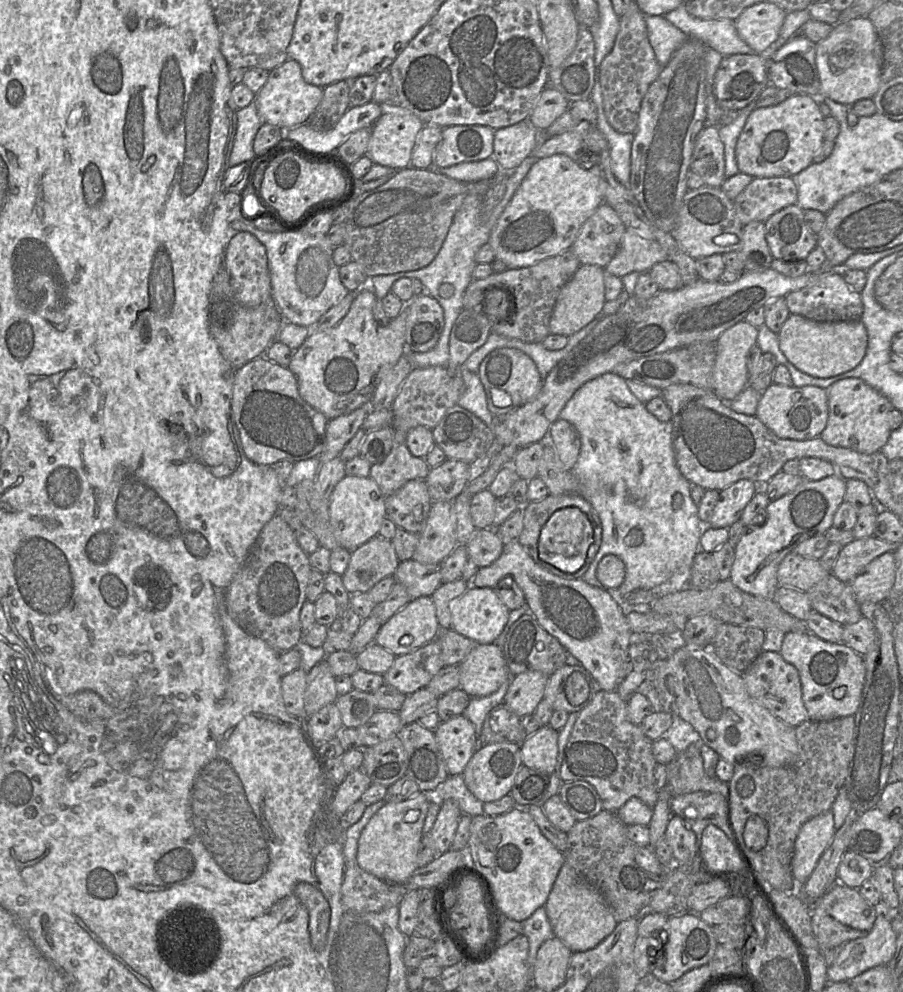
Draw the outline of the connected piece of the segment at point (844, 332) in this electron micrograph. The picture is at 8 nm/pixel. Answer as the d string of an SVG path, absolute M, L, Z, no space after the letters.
M792 313L777 334L779 348L788 361L800 372L815 378L830 378L856 368L868 344L867 330L861 321L817 322Z

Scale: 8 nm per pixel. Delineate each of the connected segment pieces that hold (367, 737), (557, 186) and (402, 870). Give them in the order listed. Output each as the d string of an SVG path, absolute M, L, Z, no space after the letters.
M377 710L365 724L356 730L363 749L398 735L402 727L403 723L398 712Z
M564 154L534 161L493 227L488 243L508 268L531 266L571 248L582 224L604 202L599 176Z
M419 791L412 798L384 804L361 832L357 864L386 883L405 885L418 868L417 856L424 836L423 825L430 803L429 794Z

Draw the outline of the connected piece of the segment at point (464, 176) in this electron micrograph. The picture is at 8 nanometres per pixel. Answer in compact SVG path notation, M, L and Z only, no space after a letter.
M493 157L480 161L462 162L446 168L437 168L434 165L431 168L449 178L462 182L476 182L482 179L489 179L497 175L501 170Z

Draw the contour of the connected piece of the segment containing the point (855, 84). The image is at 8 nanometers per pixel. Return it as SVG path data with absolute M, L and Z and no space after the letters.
M867 17L837 22L828 36L816 43L815 62L821 84L821 97L829 97L836 102L851 106L858 100L872 99L878 91L883 65L882 43L874 25Z

